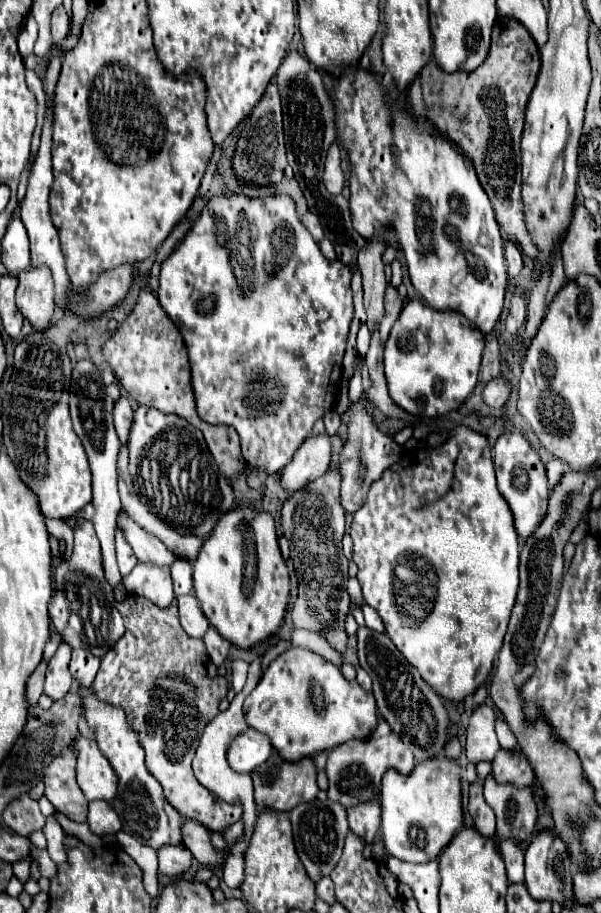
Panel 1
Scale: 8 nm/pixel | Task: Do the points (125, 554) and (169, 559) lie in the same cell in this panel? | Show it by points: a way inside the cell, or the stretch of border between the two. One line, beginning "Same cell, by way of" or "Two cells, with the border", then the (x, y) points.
Two cells, with the border (118, 527), (120, 527), (122, 533), (125, 534), (125, 540), (129, 542), (130, 547), (131, 549), (133, 549), (134, 554), (137, 557), (139, 563)

